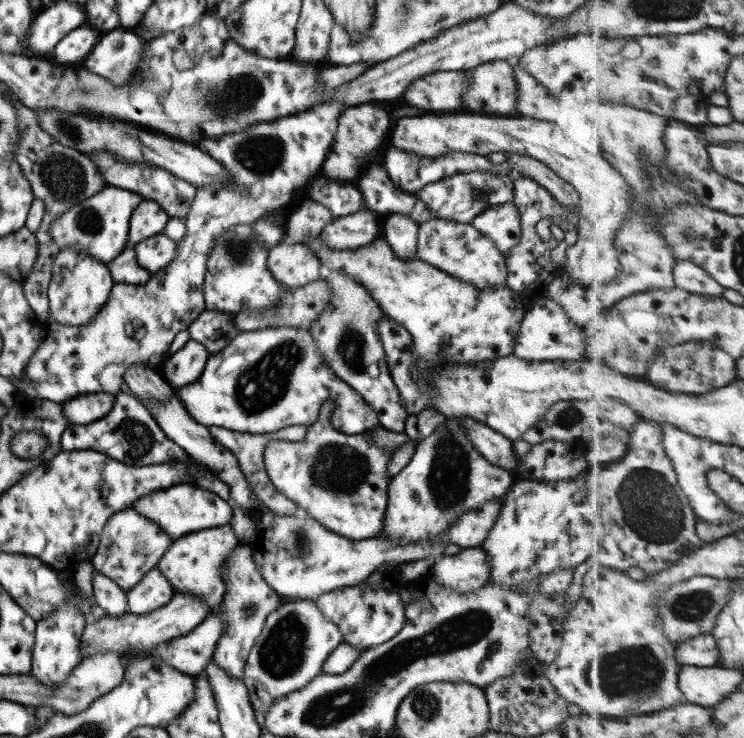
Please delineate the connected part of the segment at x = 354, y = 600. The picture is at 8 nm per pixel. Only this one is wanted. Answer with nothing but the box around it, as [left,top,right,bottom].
[316,582,406,651]

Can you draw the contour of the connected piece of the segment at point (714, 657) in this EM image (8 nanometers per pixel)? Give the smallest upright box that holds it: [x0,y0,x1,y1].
[677,633,723,667]

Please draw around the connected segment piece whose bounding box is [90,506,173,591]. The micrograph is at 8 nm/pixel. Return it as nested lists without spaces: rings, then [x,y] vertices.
[[[130,506],[114,513],[108,519],[100,533],[100,544],[90,562],[93,564],[95,572],[104,574],[127,591],[141,582],[149,570],[157,566],[172,541],[172,537],[160,529],[156,522]]]

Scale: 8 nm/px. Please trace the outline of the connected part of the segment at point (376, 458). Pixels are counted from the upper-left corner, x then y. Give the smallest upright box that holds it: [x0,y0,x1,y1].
[264,400,395,541]

